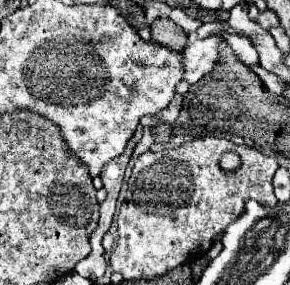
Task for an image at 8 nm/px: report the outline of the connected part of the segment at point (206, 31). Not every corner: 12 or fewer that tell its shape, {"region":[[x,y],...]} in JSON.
{"region":[[226,21],[204,23],[197,37],[205,39],[223,31]]}

